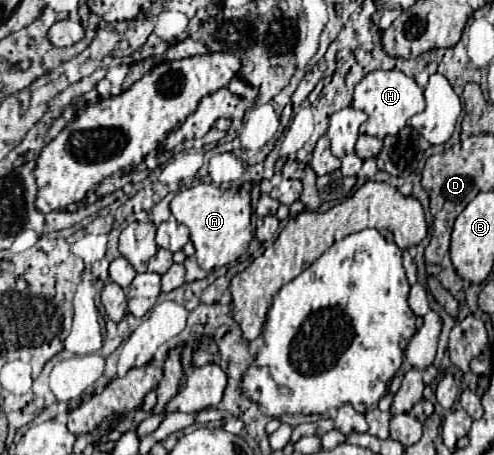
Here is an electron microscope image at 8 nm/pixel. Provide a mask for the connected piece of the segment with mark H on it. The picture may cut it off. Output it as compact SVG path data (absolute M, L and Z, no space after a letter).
M372 71L354 87L352 107L366 111L368 115L362 131L366 135L384 139L386 135L396 135L412 115L424 111L424 95L416 81L402 71Z

